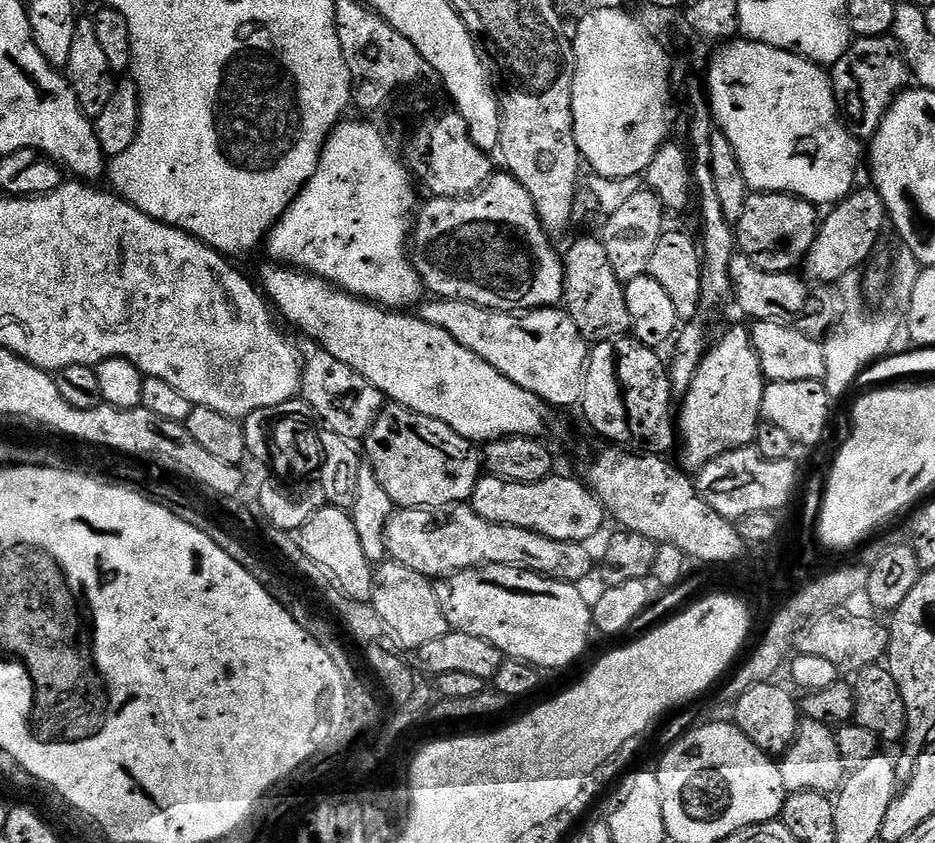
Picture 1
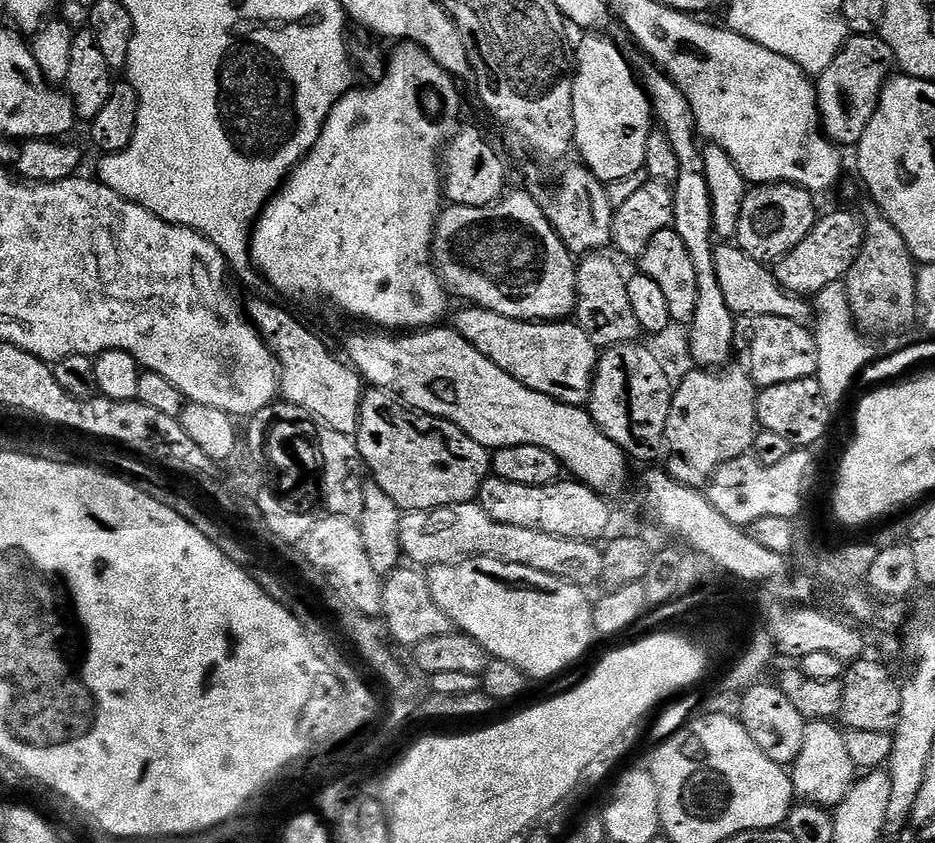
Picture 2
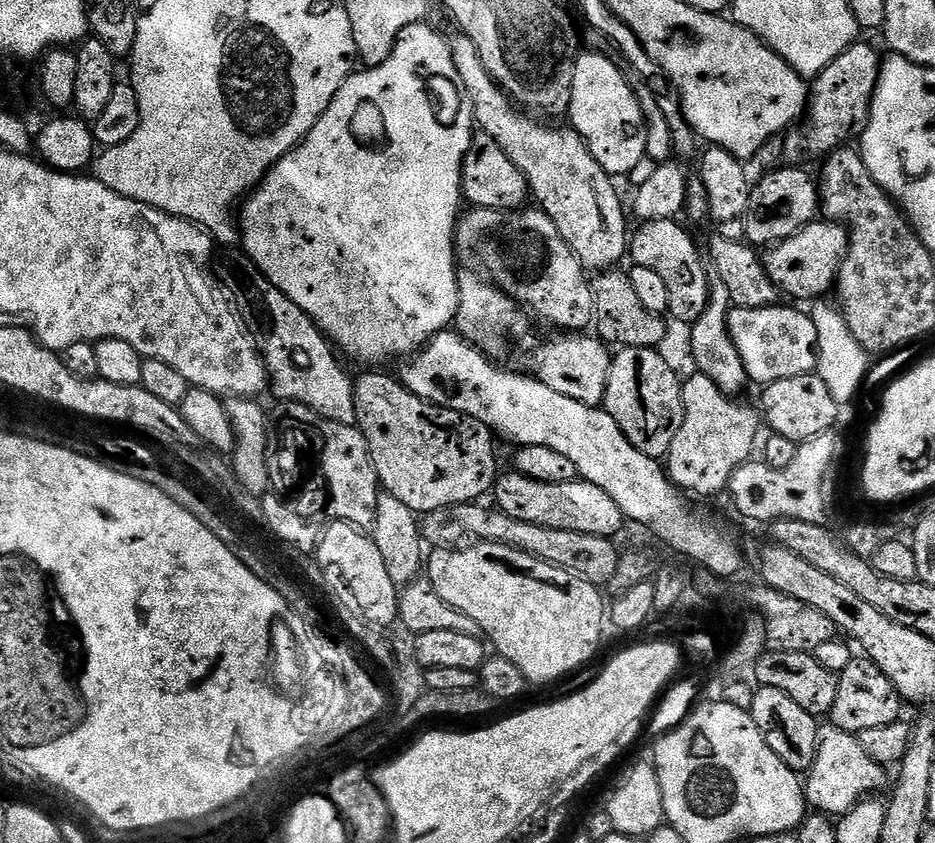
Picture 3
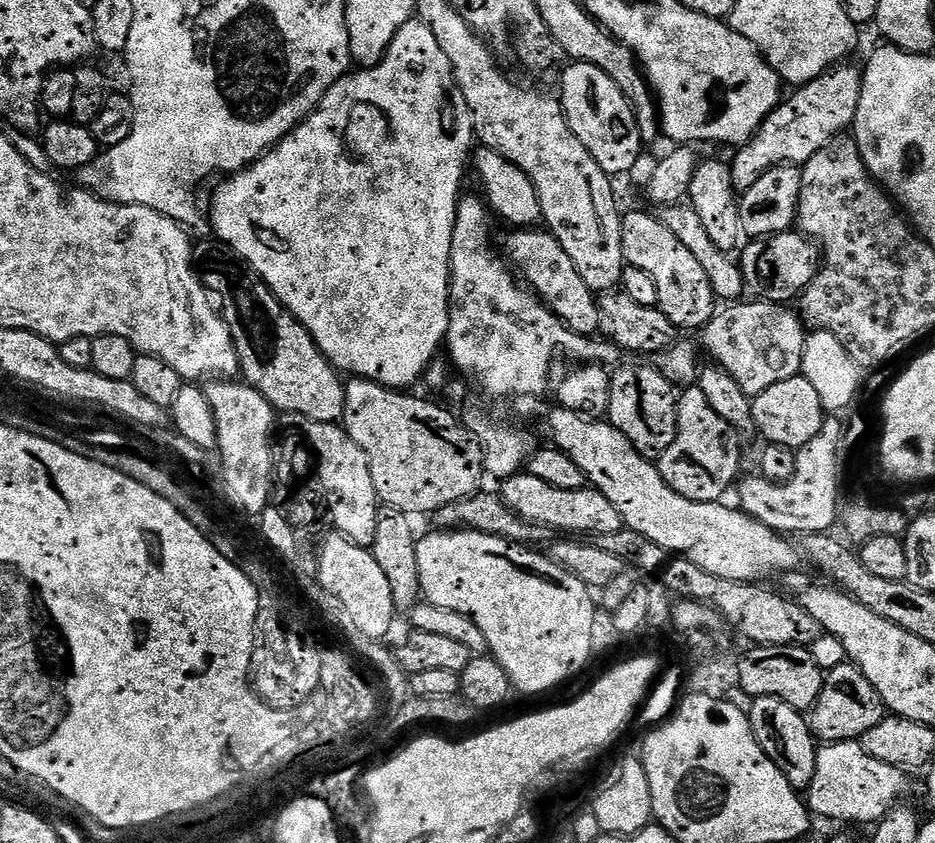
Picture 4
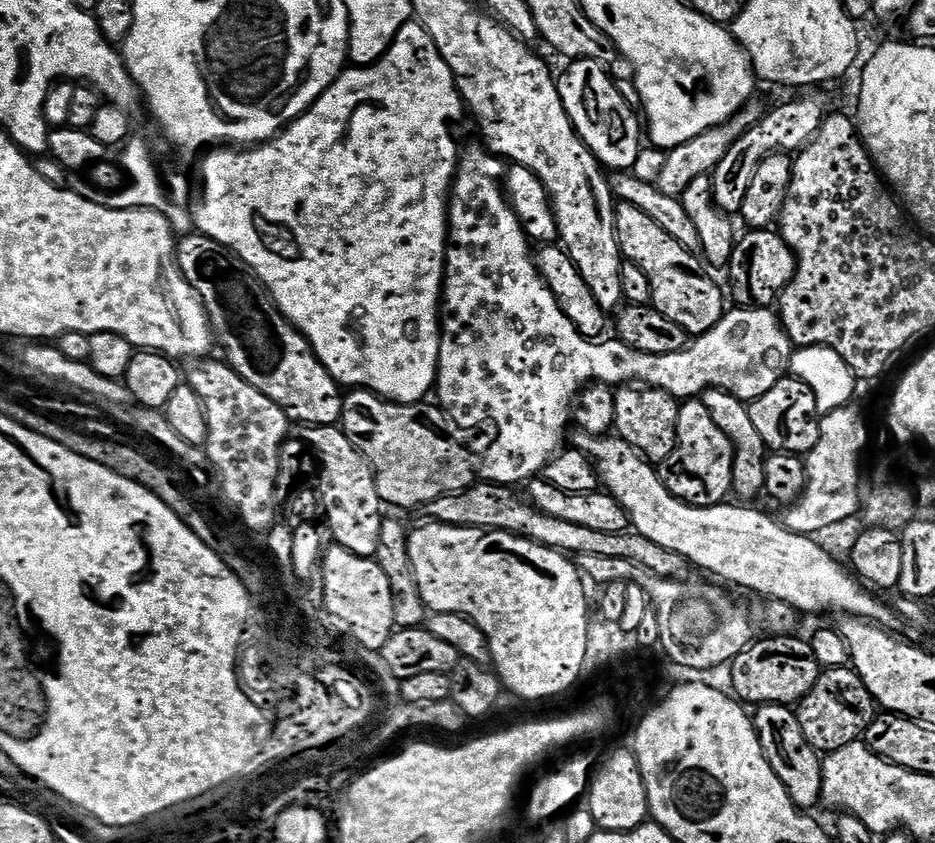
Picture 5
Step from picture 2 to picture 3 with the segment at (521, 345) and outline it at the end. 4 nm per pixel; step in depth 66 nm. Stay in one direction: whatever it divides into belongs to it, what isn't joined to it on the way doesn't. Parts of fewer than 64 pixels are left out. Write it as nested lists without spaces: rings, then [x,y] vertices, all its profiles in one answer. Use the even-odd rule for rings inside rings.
[[[592,334],[559,336],[561,337],[550,340],[533,350],[528,360],[529,373],[568,399],[574,399],[590,408],[603,405],[610,363],[610,352],[604,341]]]

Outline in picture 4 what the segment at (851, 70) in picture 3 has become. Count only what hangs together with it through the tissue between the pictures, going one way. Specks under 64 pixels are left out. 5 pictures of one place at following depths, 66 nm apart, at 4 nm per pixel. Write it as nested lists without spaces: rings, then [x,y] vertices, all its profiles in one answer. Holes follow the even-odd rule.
[[[844,67],[830,68],[808,84],[797,87],[789,100],[787,97],[764,119],[764,125],[749,138],[748,143],[735,149],[736,157],[730,160],[730,167],[732,187],[737,193],[750,190],[766,170],[779,164],[802,166],[810,162],[818,150],[843,137],[847,133],[844,131],[855,125],[862,72],[859,67]]]

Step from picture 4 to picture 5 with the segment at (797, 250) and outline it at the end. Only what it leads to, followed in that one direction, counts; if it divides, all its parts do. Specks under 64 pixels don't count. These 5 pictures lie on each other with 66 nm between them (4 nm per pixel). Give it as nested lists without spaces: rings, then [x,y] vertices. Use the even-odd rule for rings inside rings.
[[[758,228],[755,230],[748,230],[737,239],[736,245],[734,246],[734,254],[730,258],[730,262],[728,263],[728,267],[726,269],[727,275],[732,275],[732,292],[730,288],[730,296],[732,299],[732,296],[734,299],[736,299],[735,303],[737,305],[743,306],[745,308],[767,308],[769,306],[775,305],[777,301],[780,299],[780,292],[783,288],[786,287],[790,281],[794,278],[794,274],[796,273],[796,254],[795,252],[792,252],[790,246],[787,244],[785,240],[782,239],[780,236],[779,231],[776,230],[769,230],[767,228]]]

